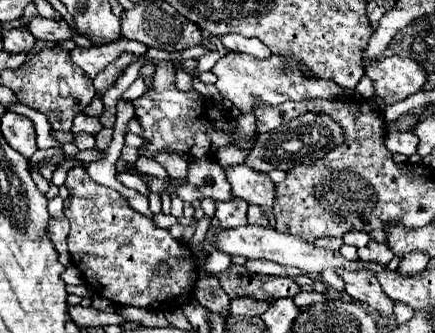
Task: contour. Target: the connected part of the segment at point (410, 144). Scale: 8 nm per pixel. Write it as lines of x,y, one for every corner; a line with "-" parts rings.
395,131
395,133
389,133
385,139
385,145
391,153
401,153
405,157
411,157
413,153
417,153
417,143
419,143
419,139
411,131
407,131
407,133

